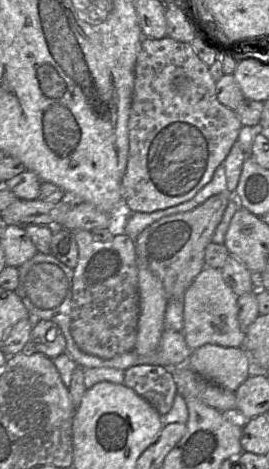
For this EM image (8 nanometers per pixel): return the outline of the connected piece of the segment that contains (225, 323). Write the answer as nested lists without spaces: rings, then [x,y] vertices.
[[[205,267],[194,279],[183,296],[183,334],[191,350],[205,344],[241,348],[246,331],[238,320],[238,296],[222,277],[220,269]]]

